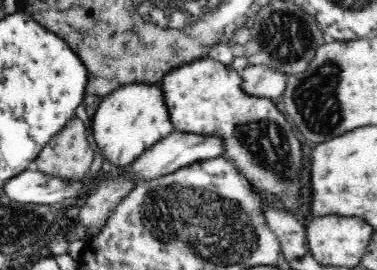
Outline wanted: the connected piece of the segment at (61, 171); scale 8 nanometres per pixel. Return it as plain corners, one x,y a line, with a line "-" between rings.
72,117
64,131
56,134
37,155
40,171
66,180
84,178
94,161
88,127
82,119

